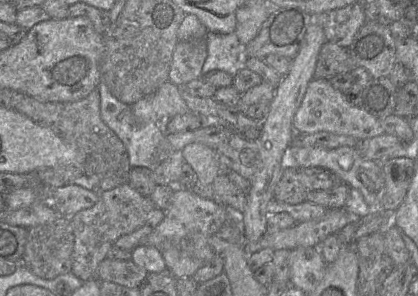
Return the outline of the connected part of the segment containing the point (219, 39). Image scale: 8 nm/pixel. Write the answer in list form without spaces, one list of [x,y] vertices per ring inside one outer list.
[[[208,31],[207,37],[207,58],[202,67],[202,75],[213,70],[224,71],[231,76],[244,68],[242,47],[236,32],[228,34],[212,33]]]

